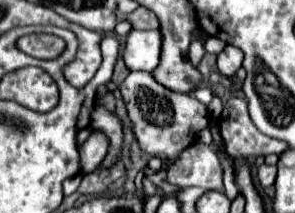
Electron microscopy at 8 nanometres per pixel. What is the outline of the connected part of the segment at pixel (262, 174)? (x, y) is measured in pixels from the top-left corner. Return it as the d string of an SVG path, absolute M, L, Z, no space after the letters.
M261 165L259 171L259 183L261 187L271 187L275 183L275 175L277 175L277 167L275 165Z

